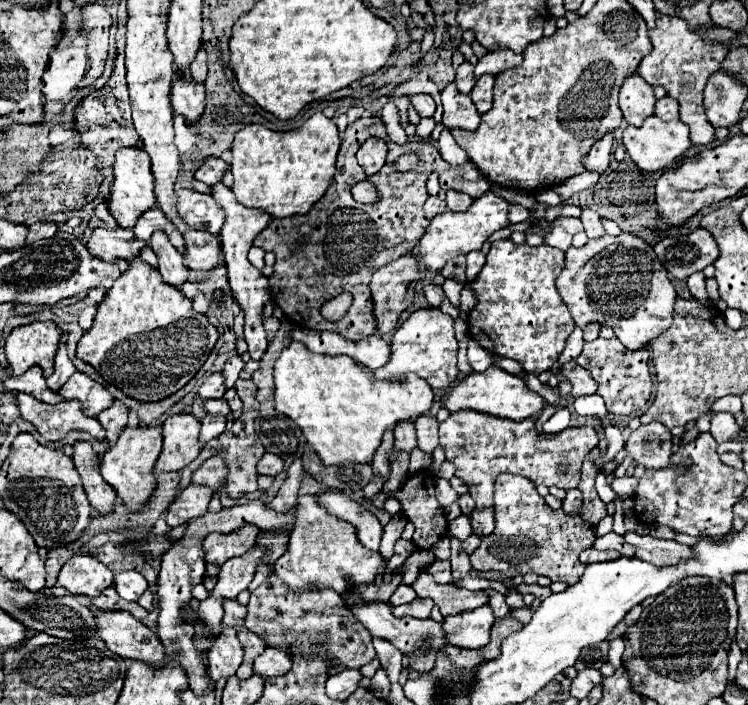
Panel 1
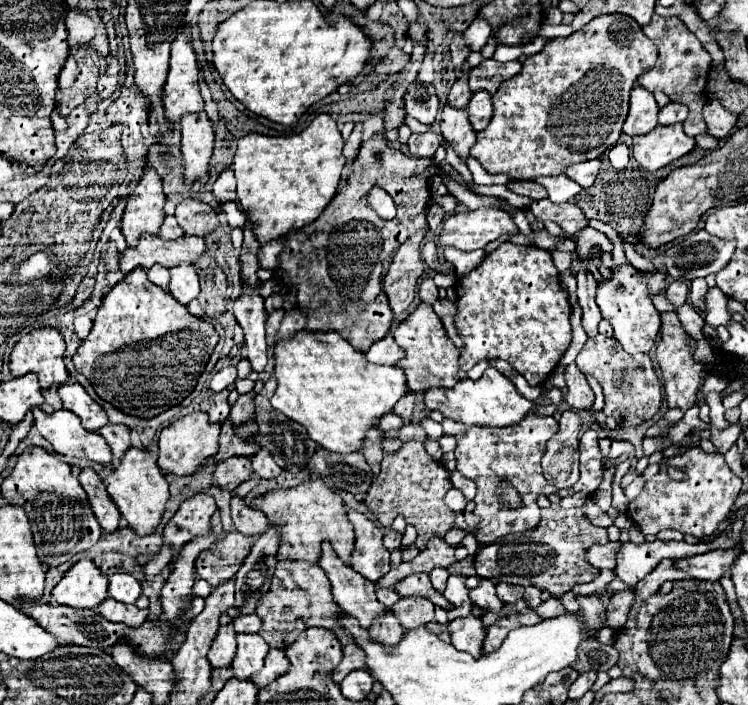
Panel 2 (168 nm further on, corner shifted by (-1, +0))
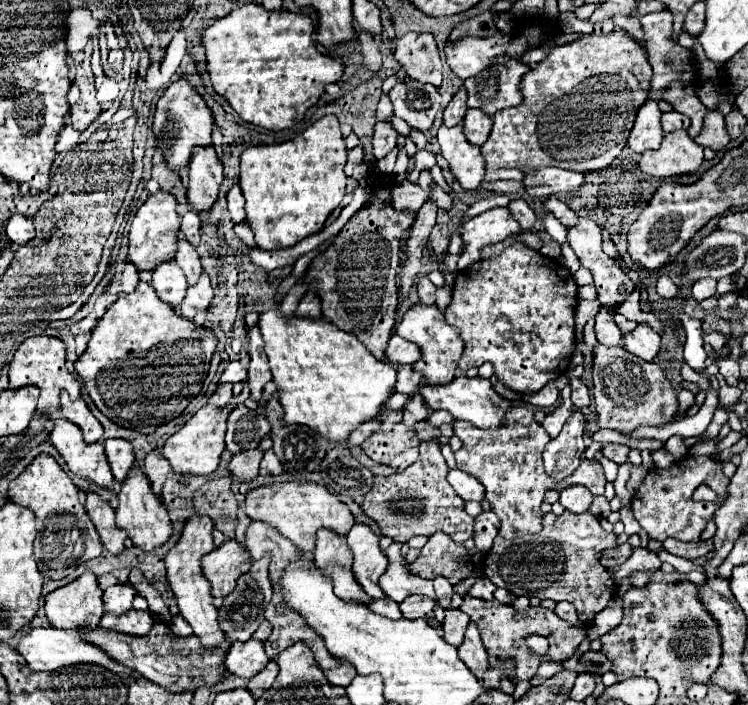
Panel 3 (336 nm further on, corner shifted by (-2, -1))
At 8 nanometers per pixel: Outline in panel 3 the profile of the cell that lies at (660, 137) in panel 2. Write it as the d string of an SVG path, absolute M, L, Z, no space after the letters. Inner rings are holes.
M686 131L664 135L660 149L648 151L640 159L640 171L658 179L692 175L704 161L702 147L694 143Z

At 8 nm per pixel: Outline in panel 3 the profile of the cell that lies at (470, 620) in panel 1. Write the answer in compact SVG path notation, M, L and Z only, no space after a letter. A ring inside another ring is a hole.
M474 623L468 625L466 629L466 637L464 643L458 647L458 655L460 661L464 661L464 665L468 665L468 669L472 669L472 673L476 677L484 677L484 669L488 669L488 653L484 649L484 643L480 641L480 633L478 627Z

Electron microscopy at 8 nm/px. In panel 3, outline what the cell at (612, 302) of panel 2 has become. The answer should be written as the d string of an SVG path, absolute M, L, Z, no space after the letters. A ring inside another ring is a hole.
M640 323L632 333L624 335L624 349L644 361L654 361L660 351L660 335L650 325Z

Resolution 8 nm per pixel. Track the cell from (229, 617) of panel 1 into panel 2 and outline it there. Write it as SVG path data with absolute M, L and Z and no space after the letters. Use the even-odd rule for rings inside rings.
M247 614L247 616L237 616L233 620L233 626L235 626L235 632L259 632L261 628L261 620L255 616L255 614Z

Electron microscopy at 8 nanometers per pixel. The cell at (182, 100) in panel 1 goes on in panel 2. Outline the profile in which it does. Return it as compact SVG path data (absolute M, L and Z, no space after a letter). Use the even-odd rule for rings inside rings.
M193 112L181 120L181 152L185 182L207 182L207 166L213 152L213 124L207 112Z

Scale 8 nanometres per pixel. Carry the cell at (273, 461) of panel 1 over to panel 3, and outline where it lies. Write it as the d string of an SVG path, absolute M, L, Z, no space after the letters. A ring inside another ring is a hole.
M268 449L260 461L260 475L280 475L282 473L282 463L274 455L272 449Z

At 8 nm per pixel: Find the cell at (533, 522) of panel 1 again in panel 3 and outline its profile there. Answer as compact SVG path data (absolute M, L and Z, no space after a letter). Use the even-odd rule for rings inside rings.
M590 511L562 515L546 513L542 533L532 537L532 543L510 545L504 543L504 551L494 547L486 557L486 577L514 595L536 595L538 599L552 599L556 603L568 601L576 607L580 621L590 623L606 603L616 597L616 583L608 571L600 565L600 553L616 547L616 533L606 533L598 517Z

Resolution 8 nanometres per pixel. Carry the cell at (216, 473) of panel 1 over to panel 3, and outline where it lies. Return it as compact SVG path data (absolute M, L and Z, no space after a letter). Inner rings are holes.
M252 449L248 453L236 453L236 457L232 457L230 461L230 473L240 481L252 481L258 475L258 465L262 455L264 451L260 449Z

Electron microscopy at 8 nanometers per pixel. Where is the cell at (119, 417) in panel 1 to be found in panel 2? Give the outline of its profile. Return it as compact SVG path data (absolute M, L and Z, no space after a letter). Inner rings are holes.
M105 424L99 430L99 434L111 446L111 450L113 450L113 464L117 464L123 458L125 450L131 446L131 442L129 442L129 428L123 426L123 424Z

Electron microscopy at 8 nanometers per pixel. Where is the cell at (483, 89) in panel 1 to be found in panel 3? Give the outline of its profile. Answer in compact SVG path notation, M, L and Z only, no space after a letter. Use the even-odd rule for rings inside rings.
M468 109L464 117L464 135L472 145L482 147L490 135L492 129L492 119L486 117L484 111L480 109Z

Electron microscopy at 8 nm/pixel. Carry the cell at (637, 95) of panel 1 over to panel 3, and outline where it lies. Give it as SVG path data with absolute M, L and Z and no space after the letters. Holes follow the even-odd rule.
M646 101L638 115L636 115L636 123L634 123L634 129L630 133L630 139L628 139L628 147L636 153L644 153L648 149L658 149L660 147L660 141L664 137L662 133L662 127L660 127L660 109L658 109L658 103L656 101Z

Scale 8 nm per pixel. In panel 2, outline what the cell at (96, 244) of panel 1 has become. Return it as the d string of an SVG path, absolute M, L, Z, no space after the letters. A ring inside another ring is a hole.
M141 236L135 248L127 248L119 256L119 266L123 274L129 274L133 268L141 266L143 270L153 264L161 264L165 268L173 268L179 264L195 264L203 254L203 238L199 236L181 236L177 240L161 240L157 236Z

